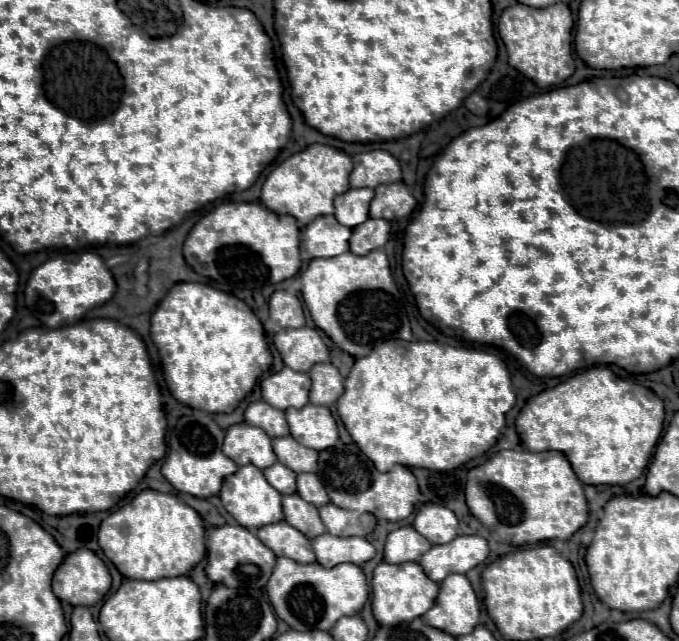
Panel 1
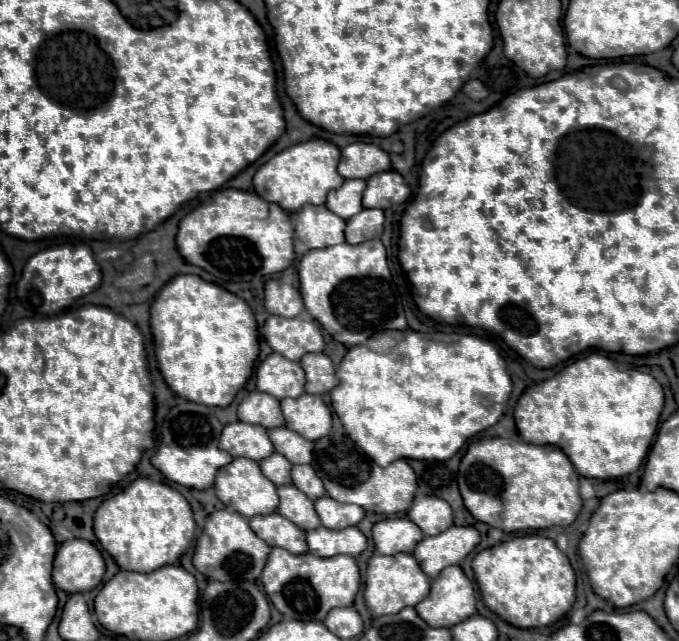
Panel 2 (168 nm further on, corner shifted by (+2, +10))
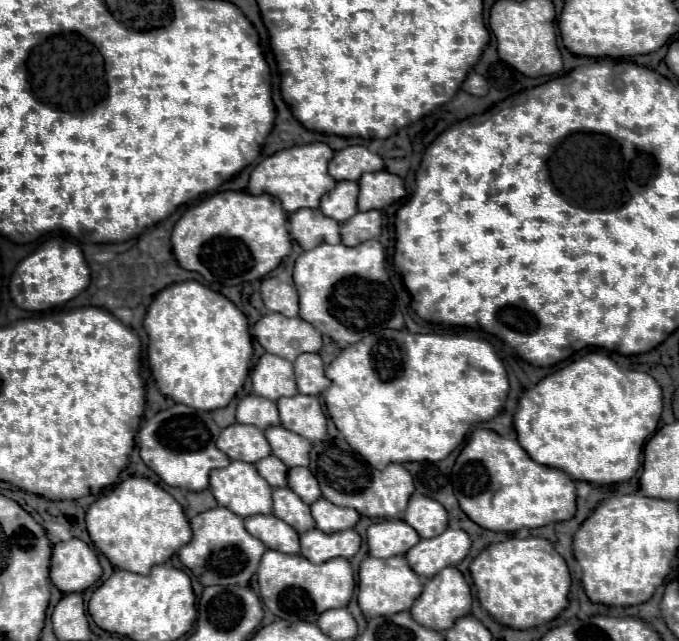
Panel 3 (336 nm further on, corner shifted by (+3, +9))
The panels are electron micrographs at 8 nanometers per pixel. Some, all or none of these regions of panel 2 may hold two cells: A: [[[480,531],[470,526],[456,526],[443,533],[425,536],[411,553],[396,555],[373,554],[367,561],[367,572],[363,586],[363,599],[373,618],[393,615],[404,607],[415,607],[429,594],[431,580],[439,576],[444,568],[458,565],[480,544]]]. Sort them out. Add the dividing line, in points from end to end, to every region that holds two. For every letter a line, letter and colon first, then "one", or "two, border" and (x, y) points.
A: two, border (413, 554), (420, 569), (430, 580)

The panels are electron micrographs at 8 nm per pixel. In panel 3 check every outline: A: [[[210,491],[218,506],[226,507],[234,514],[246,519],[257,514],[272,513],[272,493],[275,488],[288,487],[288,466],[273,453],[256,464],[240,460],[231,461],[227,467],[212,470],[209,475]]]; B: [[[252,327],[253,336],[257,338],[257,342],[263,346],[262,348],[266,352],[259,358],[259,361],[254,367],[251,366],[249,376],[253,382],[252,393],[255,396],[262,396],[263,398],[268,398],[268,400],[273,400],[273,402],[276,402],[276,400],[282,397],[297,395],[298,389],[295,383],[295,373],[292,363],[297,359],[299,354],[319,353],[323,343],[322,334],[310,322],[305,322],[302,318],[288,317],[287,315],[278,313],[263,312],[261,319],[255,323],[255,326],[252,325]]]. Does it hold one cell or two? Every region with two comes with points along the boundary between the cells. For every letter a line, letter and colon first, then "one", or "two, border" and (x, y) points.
A: two, border (254, 465), (256, 471), (273, 489)
B: two, border (266, 353), (274, 353), (286, 358), (291, 363)

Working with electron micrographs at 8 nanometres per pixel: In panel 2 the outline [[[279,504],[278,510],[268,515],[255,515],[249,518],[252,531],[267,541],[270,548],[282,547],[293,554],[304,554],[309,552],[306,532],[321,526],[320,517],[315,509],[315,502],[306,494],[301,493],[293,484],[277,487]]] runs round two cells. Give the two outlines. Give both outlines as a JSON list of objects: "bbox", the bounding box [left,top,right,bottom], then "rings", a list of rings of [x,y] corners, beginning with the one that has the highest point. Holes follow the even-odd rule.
[{"bbox":[277,484,321,532],"rings":[[[293,484],[277,487],[279,504],[277,513],[298,525],[304,532],[321,526],[315,502],[301,493]]]},{"bbox":[249,512,309,554],"rings":[[[274,512],[268,515],[255,515],[249,518],[252,531],[267,541],[270,548],[282,547],[293,554],[304,554],[309,552],[306,532],[292,521],[282,517],[280,513]]]}]

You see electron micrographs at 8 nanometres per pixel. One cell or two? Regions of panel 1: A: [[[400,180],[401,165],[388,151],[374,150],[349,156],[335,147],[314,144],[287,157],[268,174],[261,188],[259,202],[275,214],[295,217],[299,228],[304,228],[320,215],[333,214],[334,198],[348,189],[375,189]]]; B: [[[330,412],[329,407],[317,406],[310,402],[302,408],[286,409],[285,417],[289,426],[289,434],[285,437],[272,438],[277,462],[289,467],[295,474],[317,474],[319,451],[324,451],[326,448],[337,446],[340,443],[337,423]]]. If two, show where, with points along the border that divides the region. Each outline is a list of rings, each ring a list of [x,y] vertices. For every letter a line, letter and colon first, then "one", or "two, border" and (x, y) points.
A: two, border (351, 156), (352, 167), (348, 176), (350, 187)
B: two, border (289, 435), (304, 446), (313, 448), (318, 452)

